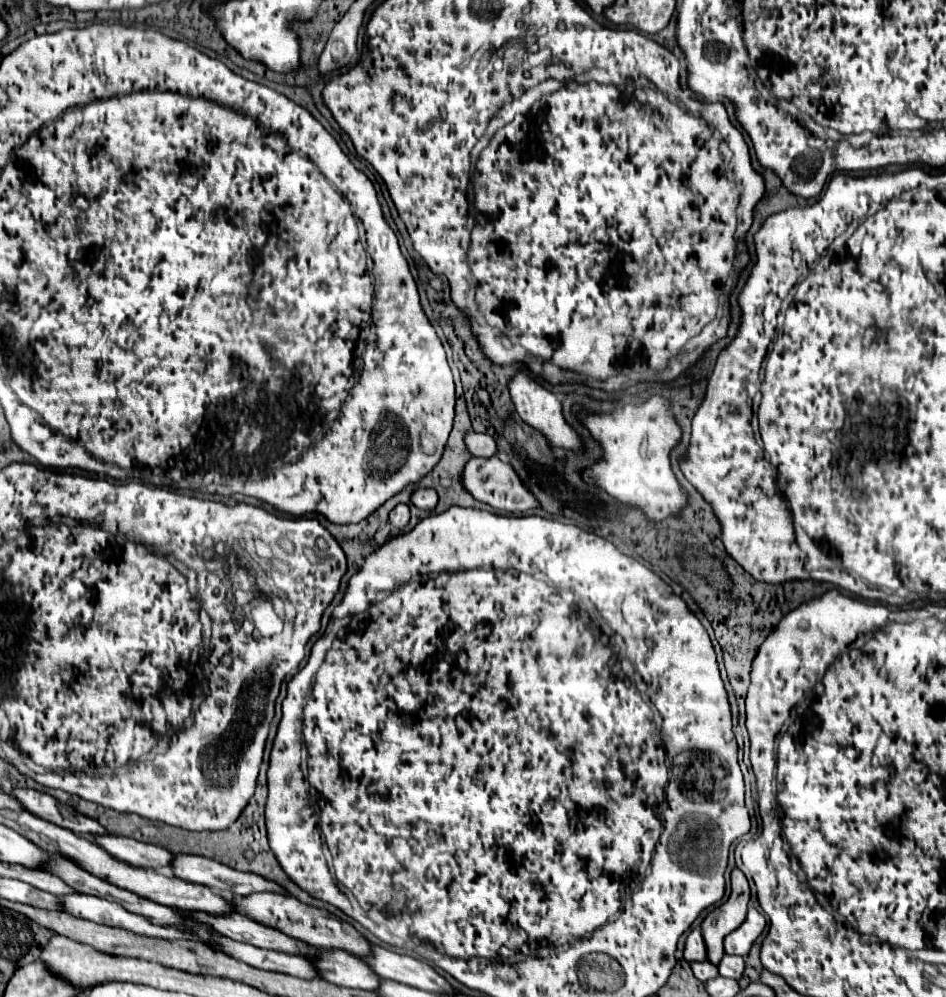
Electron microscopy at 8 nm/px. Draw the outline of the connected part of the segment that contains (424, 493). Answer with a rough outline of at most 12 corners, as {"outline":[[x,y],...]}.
{"outline":[[415,489],[413,505],[433,511],[439,497],[435,489]]}

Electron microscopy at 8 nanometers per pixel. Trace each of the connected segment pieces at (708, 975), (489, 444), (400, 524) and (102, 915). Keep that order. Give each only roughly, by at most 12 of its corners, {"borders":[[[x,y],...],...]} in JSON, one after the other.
{"borders":[[[695,961],[691,969],[699,981],[709,981],[719,975],[711,961]],[[469,431],[467,449],[489,459],[497,453],[495,439]],[[397,505],[389,513],[395,529],[403,529],[409,523],[409,507]],[[85,893],[59,897],[65,909],[83,919],[117,925],[163,939],[185,937],[161,929],[121,905]]]}

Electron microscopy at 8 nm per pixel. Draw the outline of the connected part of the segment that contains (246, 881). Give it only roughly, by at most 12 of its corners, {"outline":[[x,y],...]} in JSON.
{"outline":[[177,855],[175,877],[217,893],[287,893],[275,881],[199,855]]}

